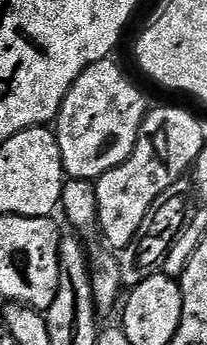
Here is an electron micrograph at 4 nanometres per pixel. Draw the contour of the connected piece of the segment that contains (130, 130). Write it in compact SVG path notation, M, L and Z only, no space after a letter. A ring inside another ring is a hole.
M114 60L98 61L93 63L73 83L65 103L61 107L58 117L53 122L53 132L57 143L61 147L63 171L68 178L75 177L76 182L96 182L101 175L113 171L113 167L121 167L133 155L133 147L137 147L139 132L149 112L149 104L143 98L143 93L123 74L119 65L114 65Z

